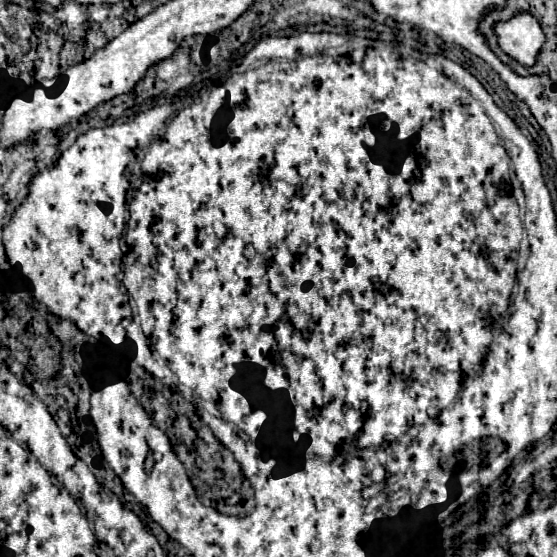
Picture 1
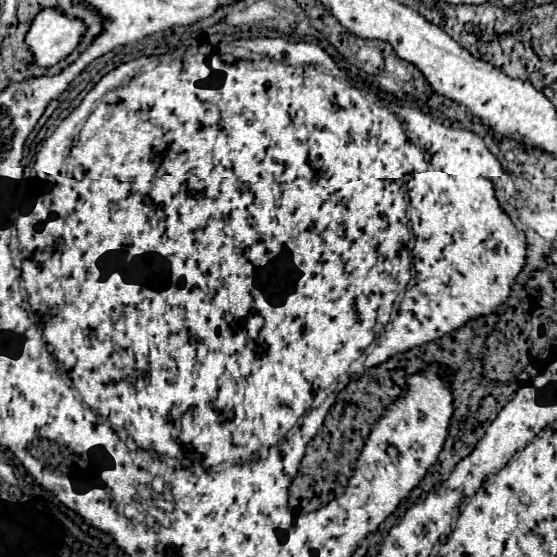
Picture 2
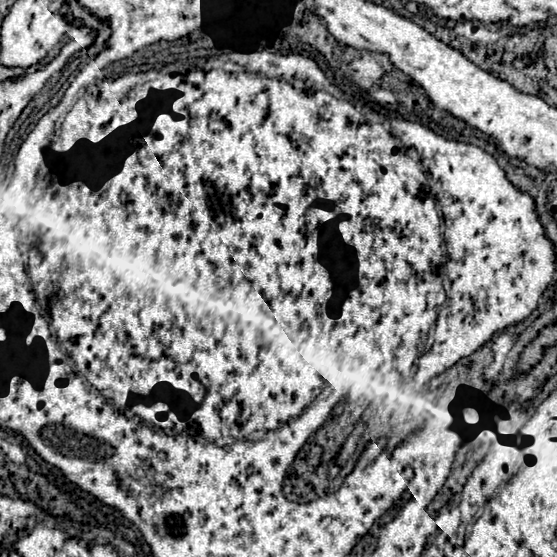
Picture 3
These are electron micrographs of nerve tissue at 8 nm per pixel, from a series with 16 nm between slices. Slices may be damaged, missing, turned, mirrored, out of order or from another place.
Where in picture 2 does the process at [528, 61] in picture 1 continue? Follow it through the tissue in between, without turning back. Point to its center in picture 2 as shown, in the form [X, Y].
[51, 37]

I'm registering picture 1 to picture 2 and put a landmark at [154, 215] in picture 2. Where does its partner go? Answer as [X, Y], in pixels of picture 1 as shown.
[386, 218]

